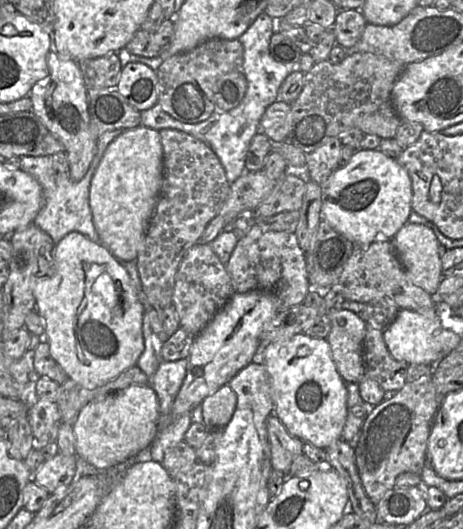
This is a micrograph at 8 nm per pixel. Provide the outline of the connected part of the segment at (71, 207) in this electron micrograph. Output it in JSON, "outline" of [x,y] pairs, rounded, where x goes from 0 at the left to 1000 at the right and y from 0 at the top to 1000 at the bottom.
{"outline":[[[268,246],[231,248],[212,259],[205,295],[186,329],[168,344],[153,342],[145,348],[130,348],[123,344],[112,325],[110,293],[45,297],[43,319],[65,329],[82,342],[93,365],[91,391],[71,420],[78,427],[106,442],[119,461],[140,444],[158,437],[173,439],[197,456],[218,461],[203,427],[201,408],[192,388],[194,348],[199,333],[214,312],[229,280],[266,248]]]}

